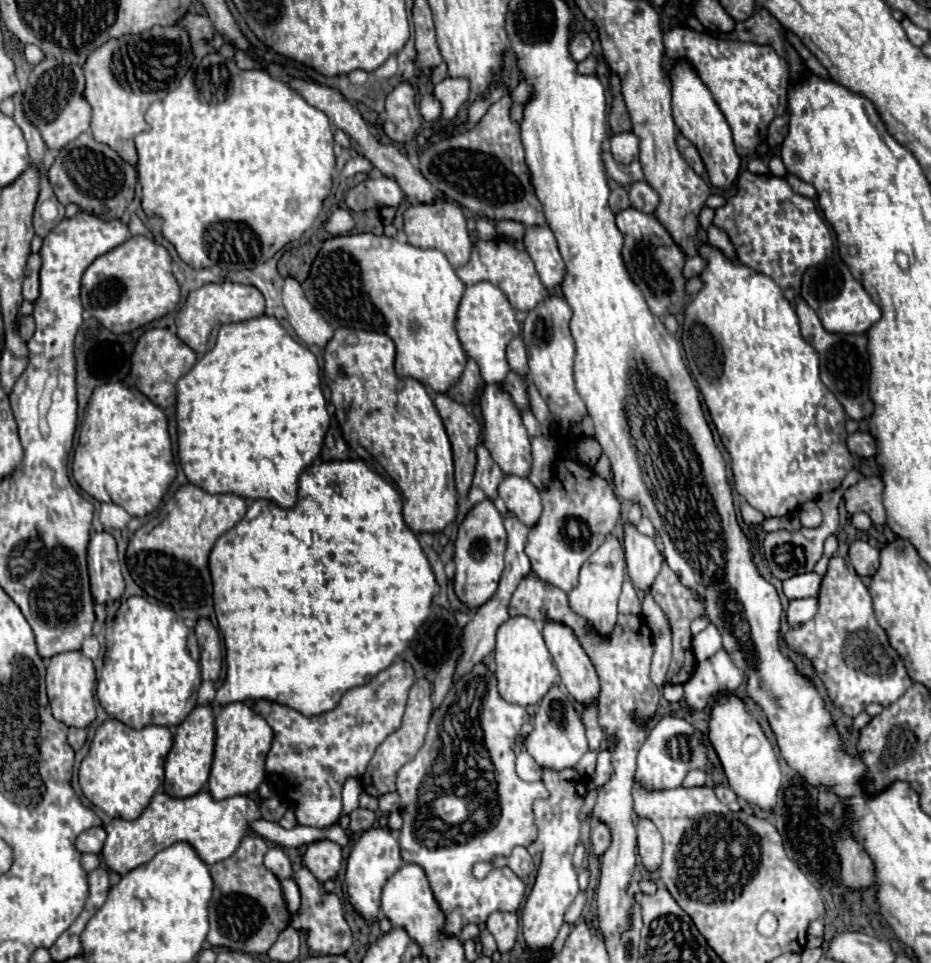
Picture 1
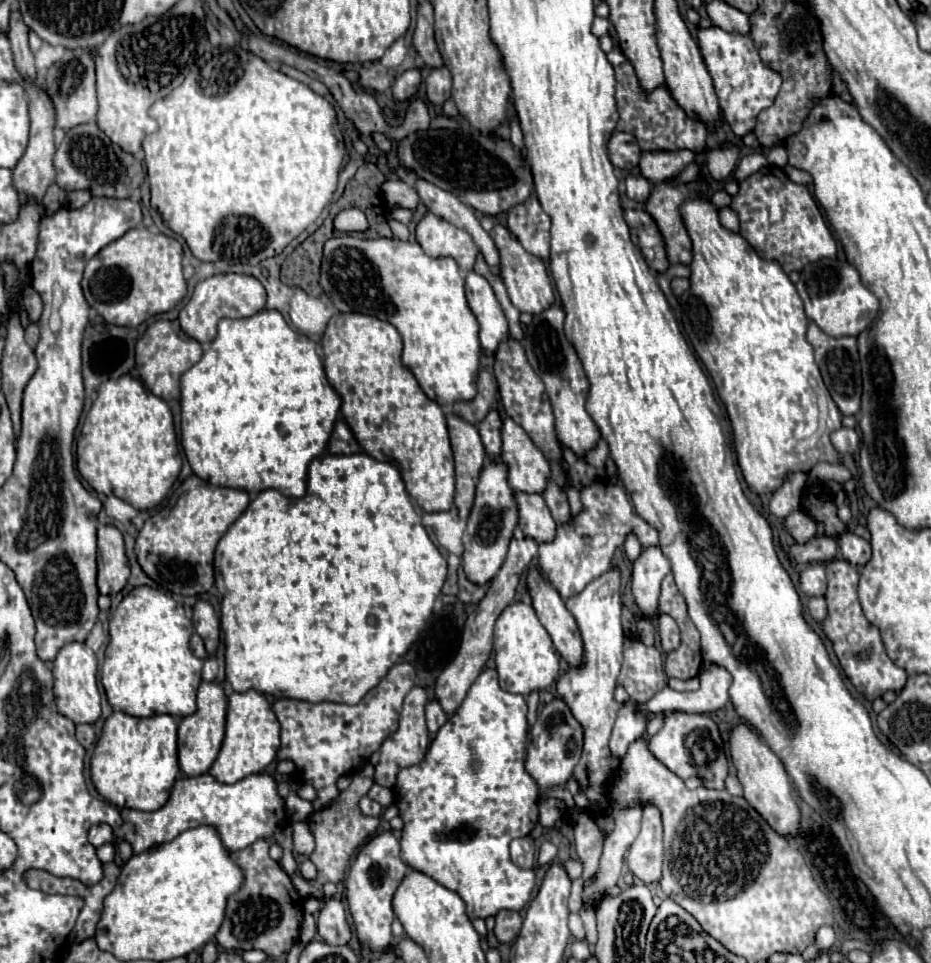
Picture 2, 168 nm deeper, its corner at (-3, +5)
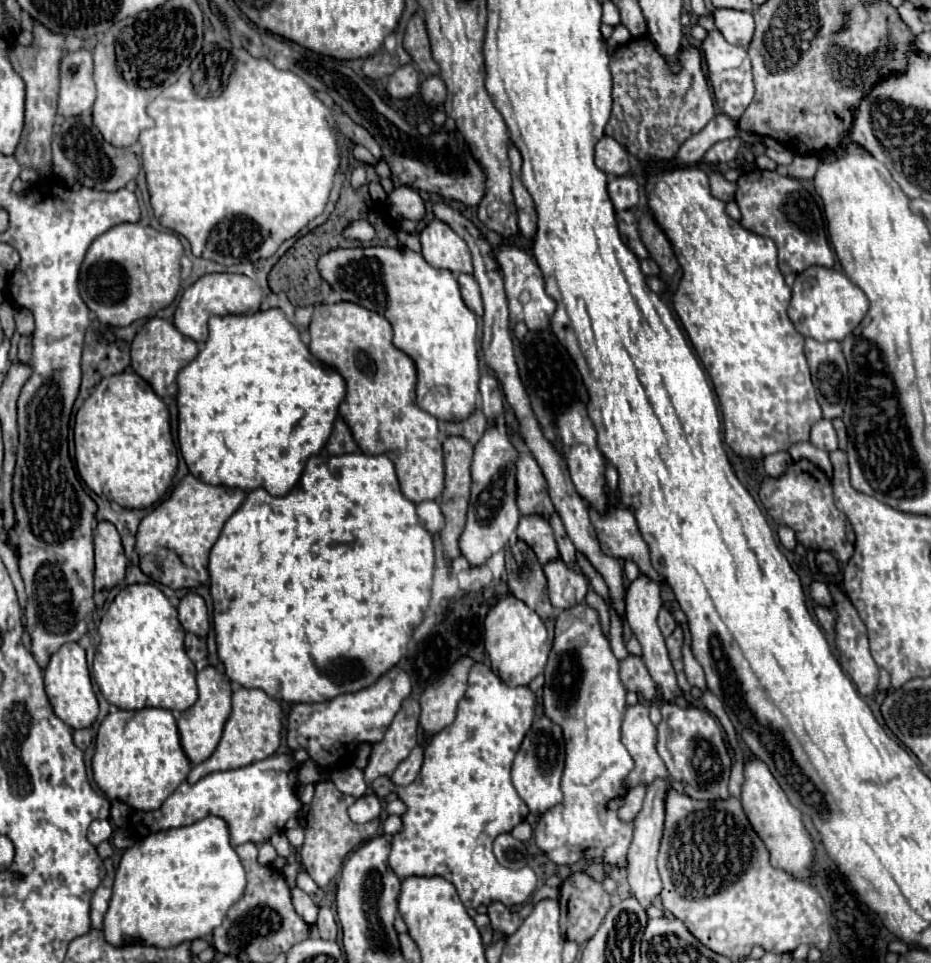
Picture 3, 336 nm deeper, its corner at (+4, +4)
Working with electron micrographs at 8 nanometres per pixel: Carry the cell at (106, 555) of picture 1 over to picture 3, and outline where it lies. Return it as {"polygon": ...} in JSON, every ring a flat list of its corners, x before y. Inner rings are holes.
{"polygon":[[101,521,95,529,95,591,109,591,119,581,123,581,125,567,127,567,127,557,123,555,121,537,115,525,111,525,109,521]]}

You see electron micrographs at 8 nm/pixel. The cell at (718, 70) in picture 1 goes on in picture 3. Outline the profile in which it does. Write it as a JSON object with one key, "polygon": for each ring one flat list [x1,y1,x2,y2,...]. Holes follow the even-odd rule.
{"polygon":[[713,29,713,31,707,31,707,37,701,43,701,53,705,57,709,81,711,81,711,87,713,87,713,93,715,93,715,99,717,99,721,113,731,117,733,121,739,121,739,117,749,107,749,103,753,101,753,95,755,95,751,61,749,61,747,49,727,43,725,37,717,29]]}

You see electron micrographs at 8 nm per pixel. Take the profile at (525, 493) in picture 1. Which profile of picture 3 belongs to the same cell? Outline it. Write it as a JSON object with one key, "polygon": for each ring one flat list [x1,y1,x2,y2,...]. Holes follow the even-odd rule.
{"polygon":[[537,513,521,517,517,527,517,537,535,551,541,565,545,565,549,559,555,559,559,553,551,525,547,523,545,517]]}

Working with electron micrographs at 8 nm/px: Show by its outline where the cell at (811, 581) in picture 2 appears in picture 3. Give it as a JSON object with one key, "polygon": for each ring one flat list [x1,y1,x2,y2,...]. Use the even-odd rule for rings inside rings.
{"polygon":[[813,581,809,585,809,595,811,599,817,603,817,605,823,605,823,607,829,607,831,605,831,597,829,597,829,589,823,581]]}

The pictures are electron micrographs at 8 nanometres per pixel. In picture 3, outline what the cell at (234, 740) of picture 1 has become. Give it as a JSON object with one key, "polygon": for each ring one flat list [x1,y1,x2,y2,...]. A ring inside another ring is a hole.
{"polygon":[[245,687,235,689,233,691,233,709,225,723,223,737,221,737,217,749,213,751,213,755,209,759,205,759,203,763,199,763,191,769,187,781,195,783,209,773,239,769,249,763,271,757,281,743,281,719,283,719,283,709,281,709,279,701,271,699,265,691,245,689]]}

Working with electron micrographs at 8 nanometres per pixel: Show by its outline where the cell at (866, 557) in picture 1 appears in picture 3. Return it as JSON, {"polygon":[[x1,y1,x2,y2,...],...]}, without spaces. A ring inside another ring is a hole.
{"polygon":[[801,459,797,463,791,463,787,475,781,479,767,477,761,485,759,497,767,507,769,515,775,519,775,523,791,527,797,535,797,541,803,543,807,549,811,547,815,551,819,549,829,551,841,563,847,563,851,559,853,545,847,543,847,537,845,537,847,517,833,503,831,479,811,461]]}

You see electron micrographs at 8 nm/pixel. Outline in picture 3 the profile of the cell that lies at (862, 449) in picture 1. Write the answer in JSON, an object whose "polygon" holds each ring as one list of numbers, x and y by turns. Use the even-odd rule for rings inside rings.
{"polygon":[[821,419,811,427,811,445,825,449,825,451,835,451,837,449,837,433,831,425,829,419]]}

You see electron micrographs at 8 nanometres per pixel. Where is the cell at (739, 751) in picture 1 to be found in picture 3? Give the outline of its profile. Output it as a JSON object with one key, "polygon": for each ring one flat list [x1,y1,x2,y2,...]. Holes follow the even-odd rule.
{"polygon":[[757,757,747,759,743,773,745,773,745,783,741,787,741,803,747,819,755,827,757,835,763,839,765,847,769,849,771,863,795,875,797,879,809,877,809,865,813,861,813,843,801,821,801,811,789,803,785,791,781,789,781,785,777,783,777,779,771,775,769,767,761,759]]}

